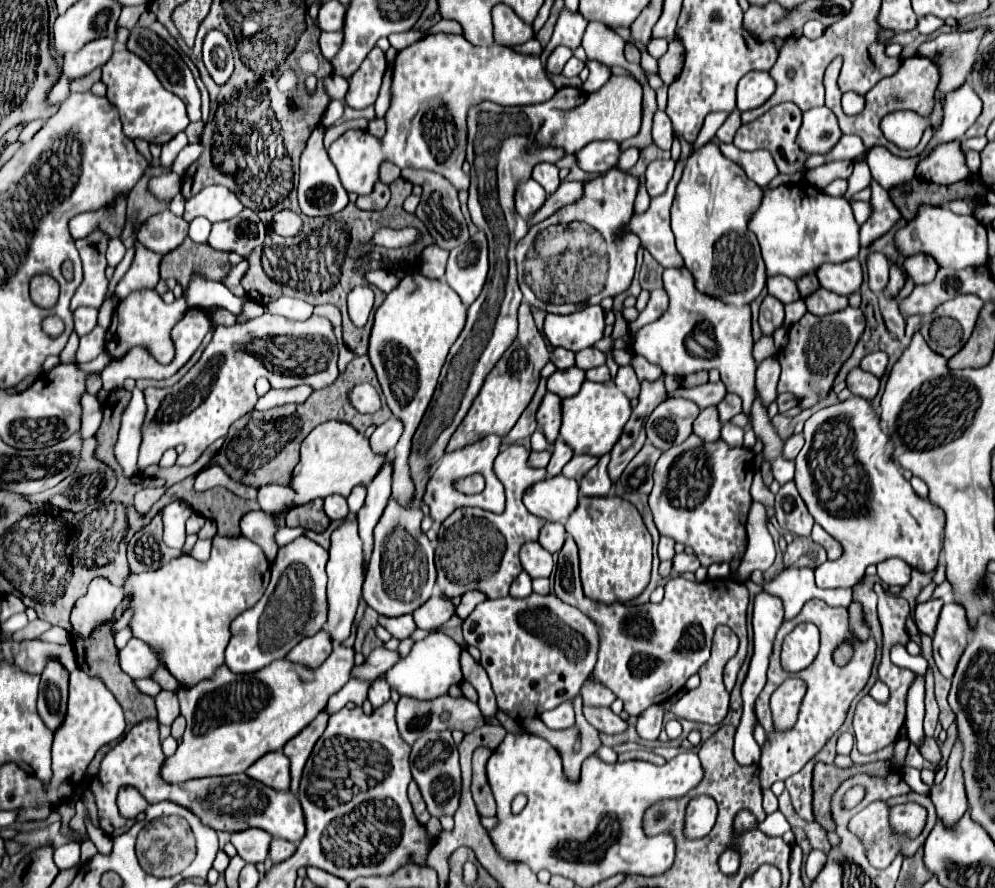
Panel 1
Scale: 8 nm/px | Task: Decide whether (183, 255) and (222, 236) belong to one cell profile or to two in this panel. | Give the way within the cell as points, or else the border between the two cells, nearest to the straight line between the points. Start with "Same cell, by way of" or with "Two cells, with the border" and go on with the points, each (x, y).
Two cells, with the border (209, 243), (209, 245), (212, 248), (215, 248), (216, 250), (235, 252), (236, 254), (239, 254), (240, 256), (242, 256), (242, 258), (245, 259)

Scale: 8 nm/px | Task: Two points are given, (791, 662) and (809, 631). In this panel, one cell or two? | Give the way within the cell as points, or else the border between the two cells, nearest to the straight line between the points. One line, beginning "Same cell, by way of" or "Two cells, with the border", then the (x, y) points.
Same cell, by way of (807, 659)

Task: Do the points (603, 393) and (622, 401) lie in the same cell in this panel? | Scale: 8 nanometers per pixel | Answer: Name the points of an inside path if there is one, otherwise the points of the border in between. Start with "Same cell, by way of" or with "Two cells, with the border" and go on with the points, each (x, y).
Same cell, by way of (613, 401)

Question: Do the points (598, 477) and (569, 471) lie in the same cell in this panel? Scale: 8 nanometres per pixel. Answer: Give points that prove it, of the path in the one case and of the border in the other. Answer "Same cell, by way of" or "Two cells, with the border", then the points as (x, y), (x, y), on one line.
Two cells, with the border (579, 483), (582, 481), (582, 478), (589, 472), (589, 469), (592, 469), (593, 465), (597, 464), (597, 459)

